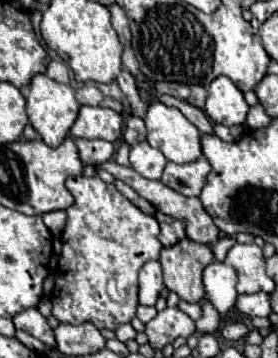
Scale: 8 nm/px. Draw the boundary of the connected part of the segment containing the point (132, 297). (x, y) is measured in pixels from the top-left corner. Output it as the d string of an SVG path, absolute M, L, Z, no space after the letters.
M75 176L67 180L67 190L73 194L75 202L67 208L67 226L63 230L63 252L59 258L59 278L55 278L55 290L51 294L53 316L59 322L81 324L93 322L99 330L127 324L135 318L137 312L137 274L141 266L149 260L159 260L161 242L159 242L159 224L155 216L141 212L131 204L113 184L105 184L101 178L93 176Z

